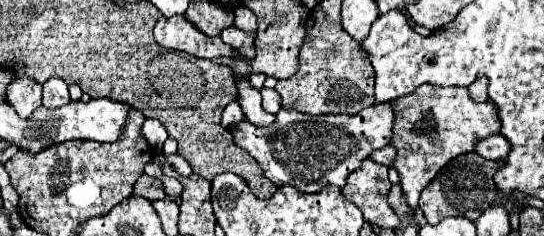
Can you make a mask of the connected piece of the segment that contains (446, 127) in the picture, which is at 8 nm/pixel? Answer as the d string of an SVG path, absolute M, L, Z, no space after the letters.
M432 84L418 86L412 94L392 102L394 106L394 136L392 146L398 150L394 168L400 176L402 192L408 206L418 210L418 196L424 186L456 156L474 152L476 144L484 138L500 134L502 122L494 102L474 102L468 88L438 88Z

